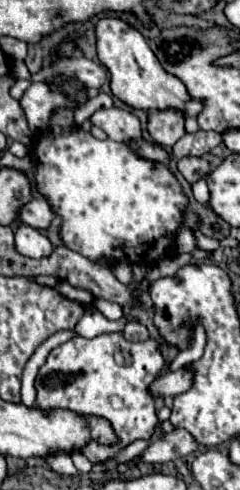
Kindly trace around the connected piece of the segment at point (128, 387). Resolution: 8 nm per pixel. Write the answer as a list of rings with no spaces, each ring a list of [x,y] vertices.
[[[105,333],[93,339],[73,337],[67,343],[55,347],[45,365],[39,367],[35,389],[39,409],[71,409],[73,413],[91,413],[91,417],[103,417],[111,421],[119,445],[107,449],[107,445],[87,445],[81,453],[91,463],[105,463],[115,459],[117,453],[137,439],[151,439],[159,417],[155,411],[155,397],[149,391],[151,381],[155,381],[163,367],[165,357],[161,345],[155,339],[147,341],[127,341],[125,335]]]

